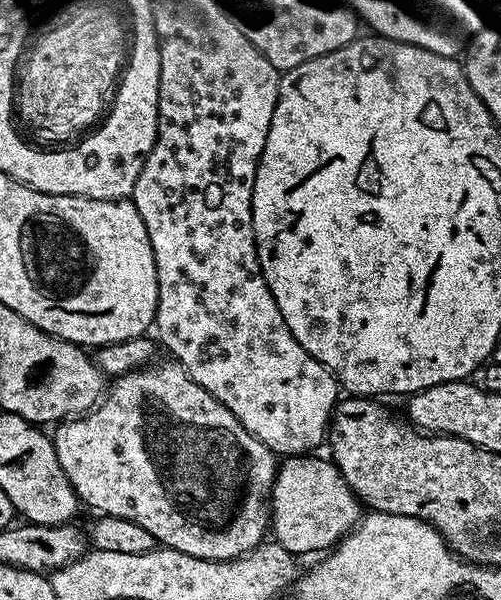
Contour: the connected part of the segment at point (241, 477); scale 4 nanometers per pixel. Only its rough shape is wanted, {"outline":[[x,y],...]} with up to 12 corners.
{"outline":[[180,363],[53,431],[80,504],[191,557],[268,538],[277,456]]}

